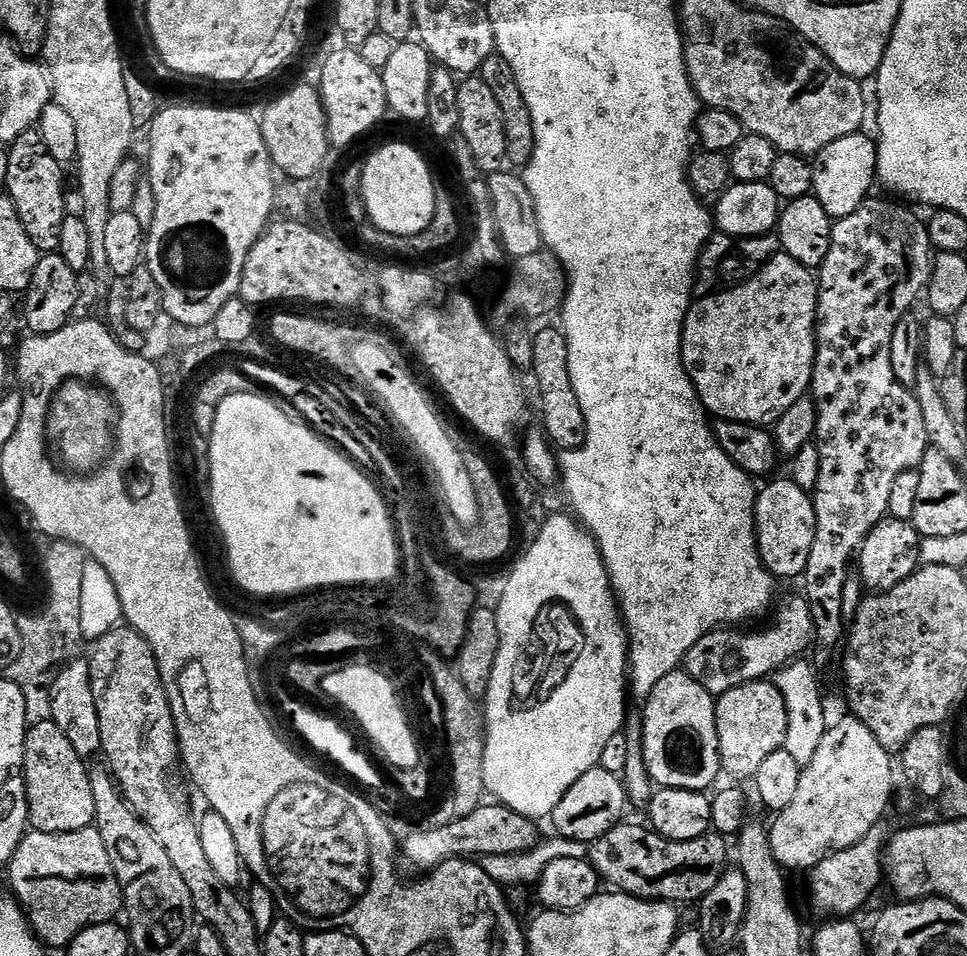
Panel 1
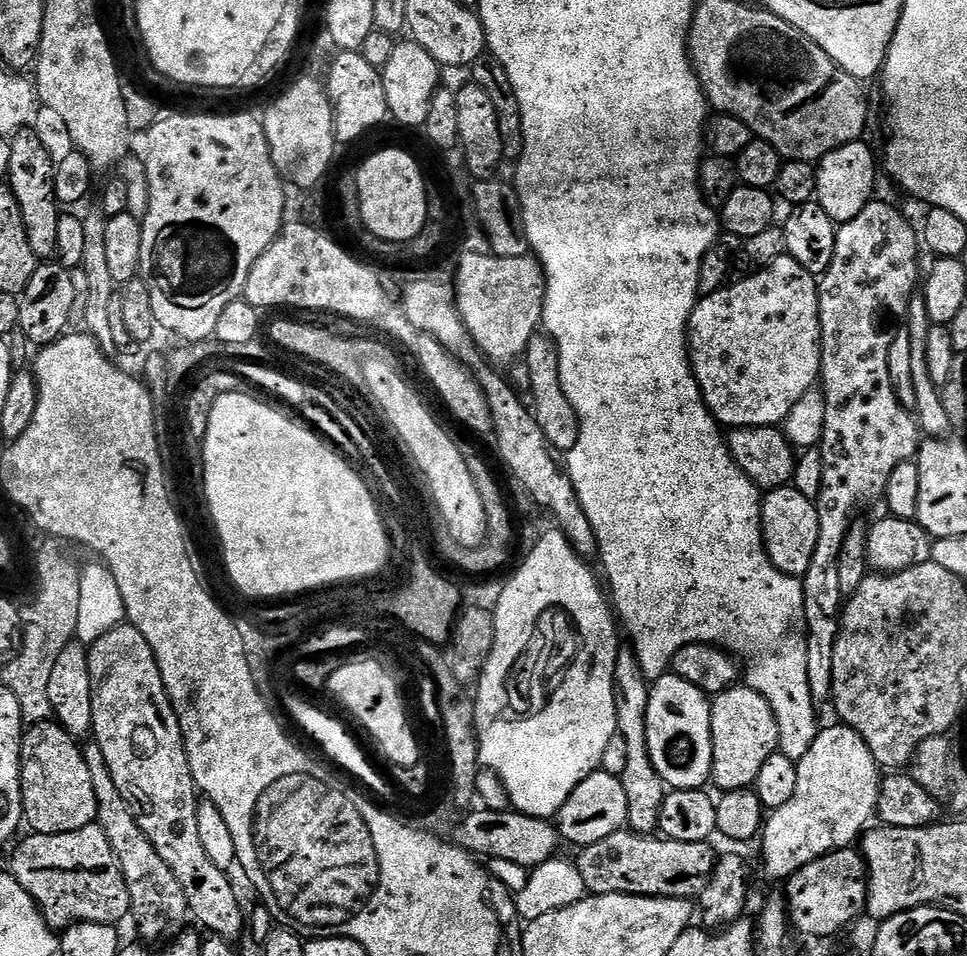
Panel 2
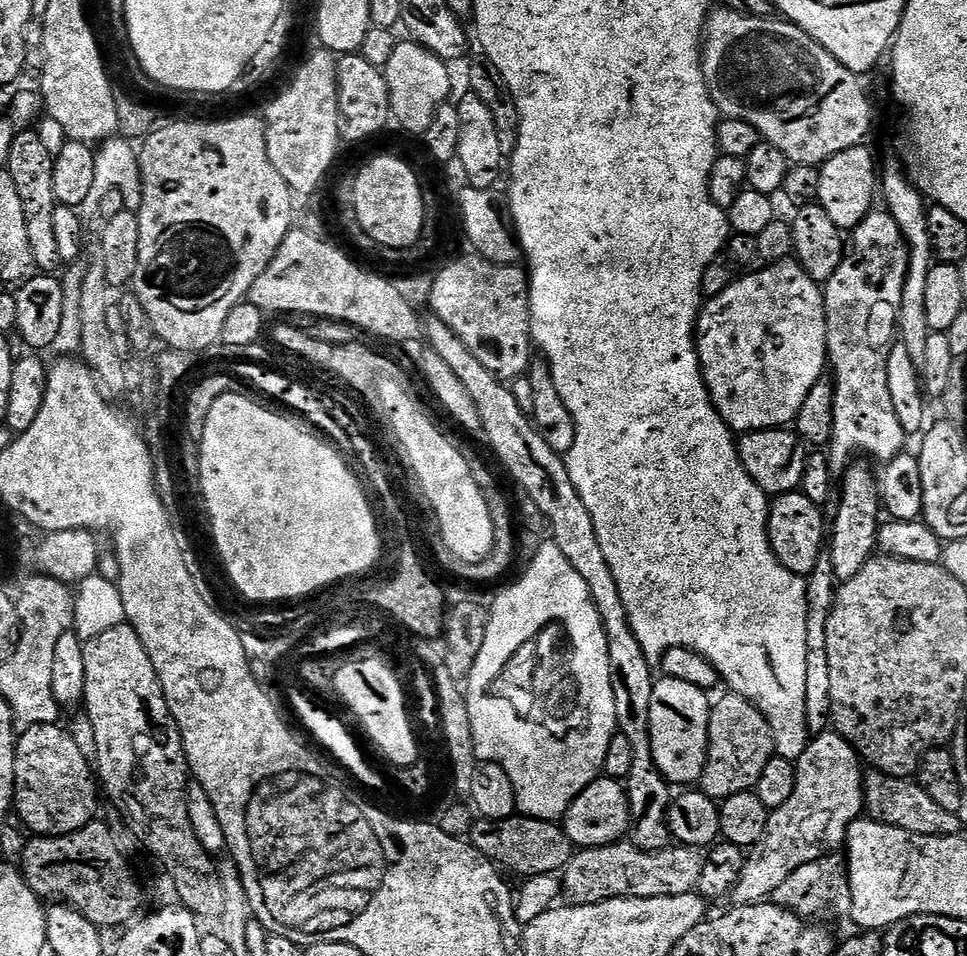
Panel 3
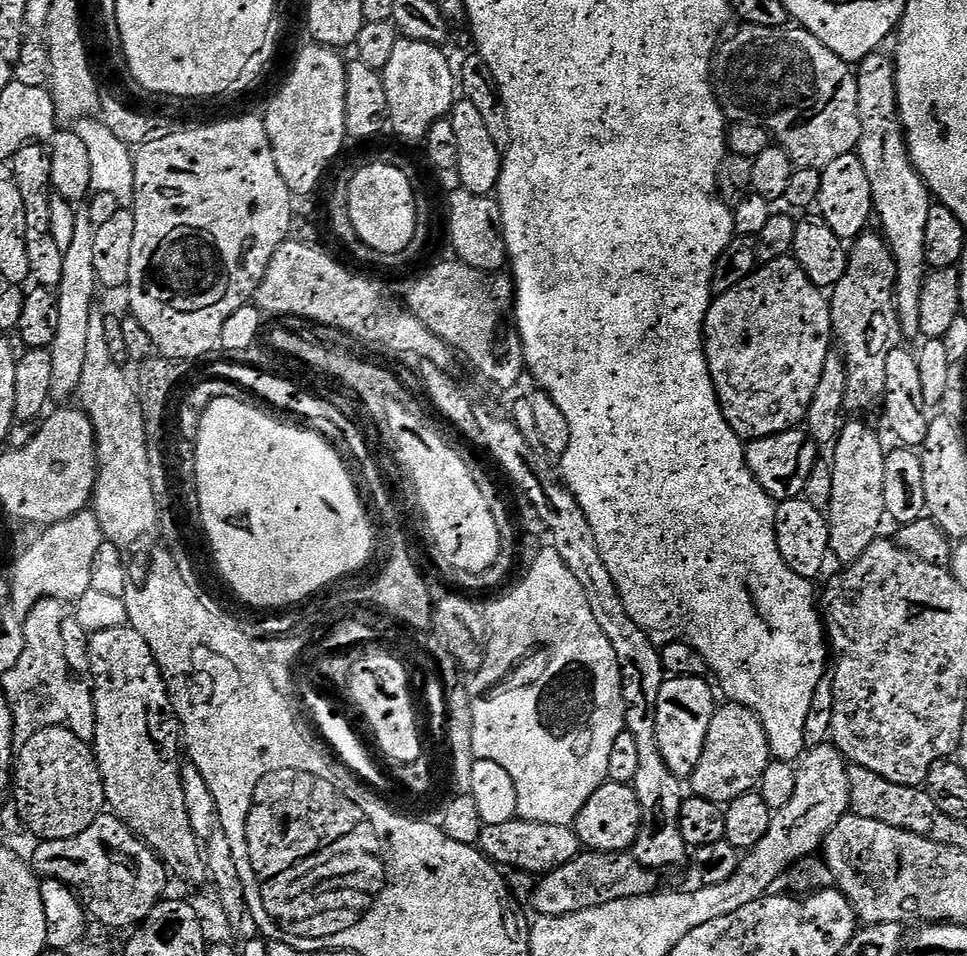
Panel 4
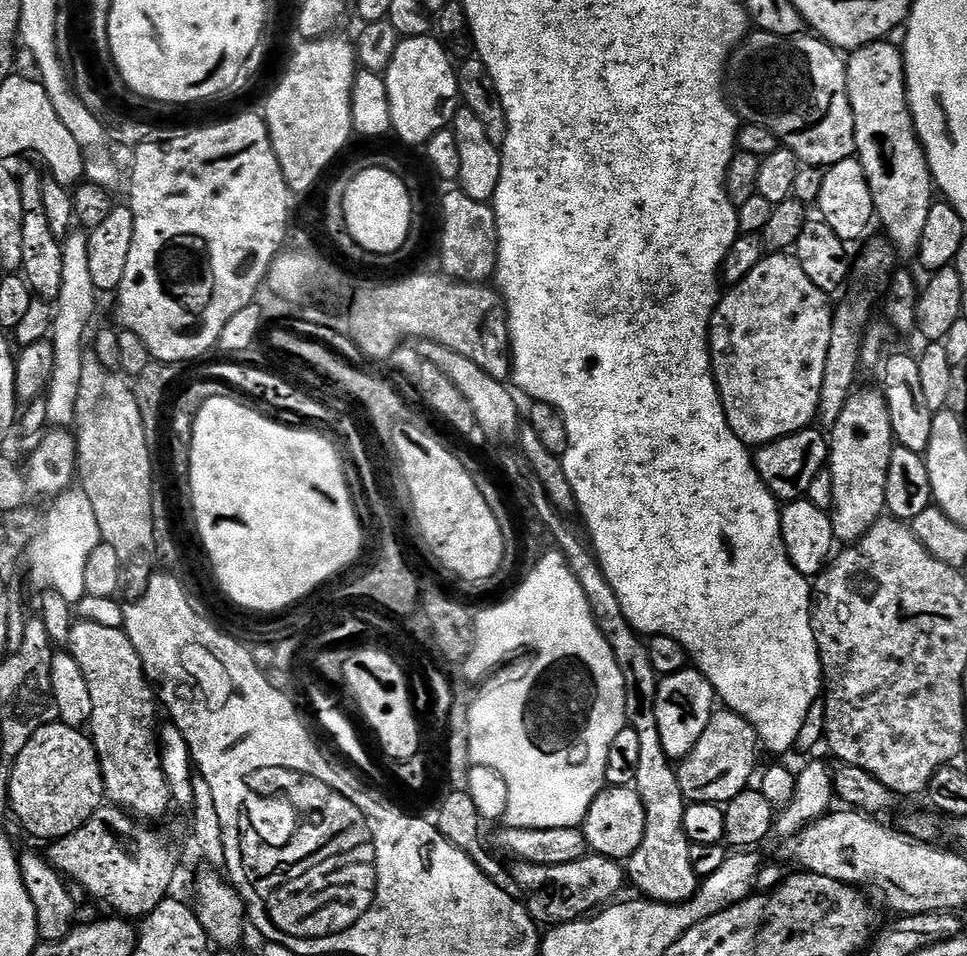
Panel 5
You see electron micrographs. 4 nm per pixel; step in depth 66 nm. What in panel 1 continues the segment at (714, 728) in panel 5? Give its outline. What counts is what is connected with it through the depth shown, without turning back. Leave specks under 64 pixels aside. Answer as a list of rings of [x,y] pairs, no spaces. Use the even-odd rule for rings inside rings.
[[[767,679],[738,686],[726,694],[715,697],[715,702],[718,750],[723,775],[733,776],[736,779],[733,781],[736,782],[751,781],[758,774],[762,761],[784,747],[788,729],[786,702],[776,689],[775,683]]]

